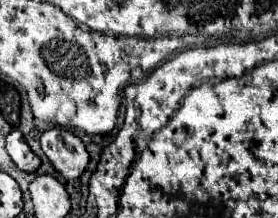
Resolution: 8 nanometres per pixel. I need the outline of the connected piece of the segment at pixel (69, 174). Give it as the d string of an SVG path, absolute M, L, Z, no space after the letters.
M50 128L40 136L40 144L52 166L66 178L78 178L88 166L88 152L78 136L64 128Z

